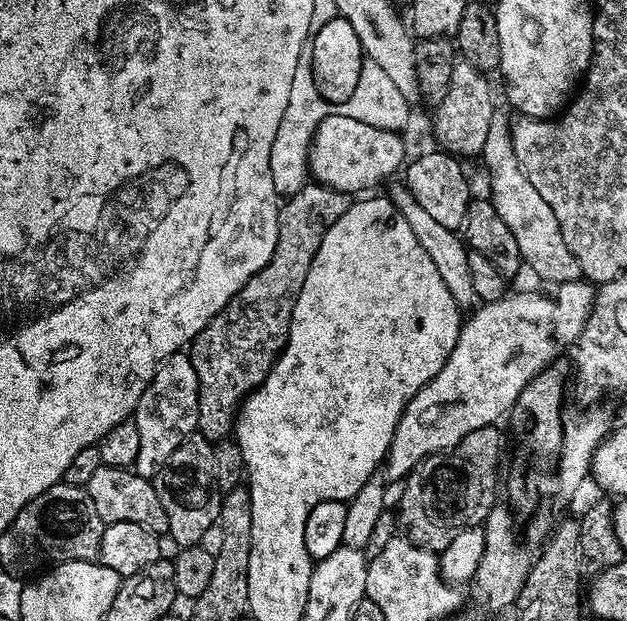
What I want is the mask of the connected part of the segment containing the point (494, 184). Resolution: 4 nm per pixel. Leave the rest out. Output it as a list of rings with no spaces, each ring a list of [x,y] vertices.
[[[496,111],[489,123],[489,135],[485,138],[481,154],[481,160],[487,164],[487,171],[491,175],[490,196],[494,200],[497,215],[501,215],[501,219],[505,219],[505,227],[513,231],[513,239],[517,239],[517,247],[526,268],[531,268],[543,281],[578,281],[581,277],[579,264],[573,251],[565,247],[565,239],[561,235],[557,219],[549,215],[545,199],[537,195],[533,183],[529,183],[522,167],[517,163],[517,155],[511,142],[511,127],[512,122],[507,121],[503,111]]]

